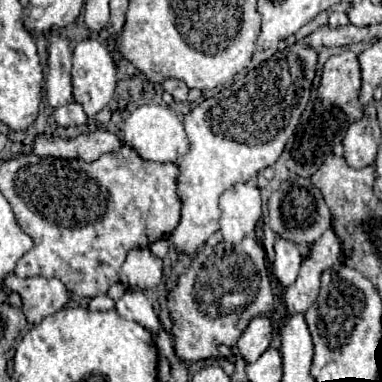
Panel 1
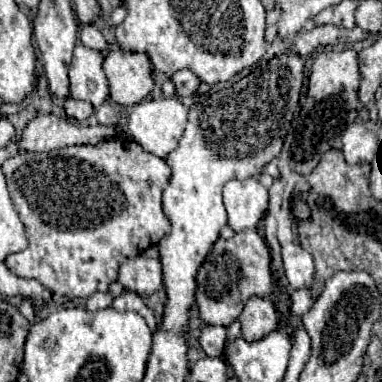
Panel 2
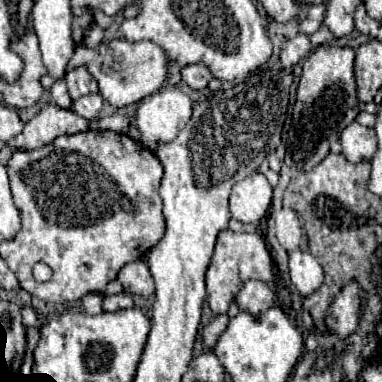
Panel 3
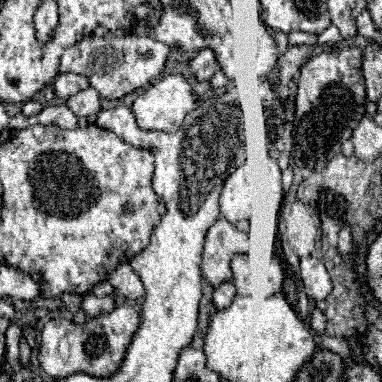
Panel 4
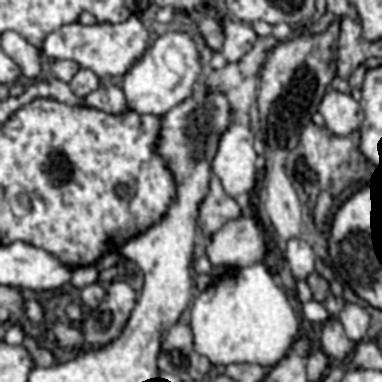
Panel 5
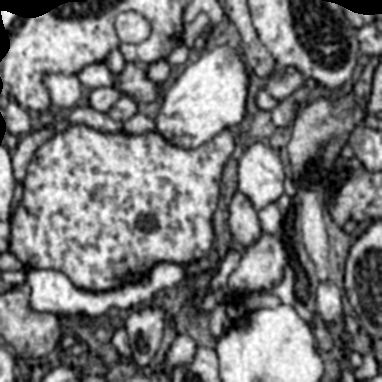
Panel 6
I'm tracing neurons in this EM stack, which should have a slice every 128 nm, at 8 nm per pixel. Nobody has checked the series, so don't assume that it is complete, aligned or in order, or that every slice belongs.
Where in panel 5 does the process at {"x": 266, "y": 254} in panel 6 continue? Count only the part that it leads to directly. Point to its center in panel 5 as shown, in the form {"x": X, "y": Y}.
{"x": 241, "y": 244}

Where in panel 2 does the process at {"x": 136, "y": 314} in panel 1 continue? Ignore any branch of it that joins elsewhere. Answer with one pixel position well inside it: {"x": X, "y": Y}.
{"x": 130, "y": 301}

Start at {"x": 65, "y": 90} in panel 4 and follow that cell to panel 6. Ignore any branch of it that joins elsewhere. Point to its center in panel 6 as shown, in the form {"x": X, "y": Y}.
{"x": 101, "y": 99}

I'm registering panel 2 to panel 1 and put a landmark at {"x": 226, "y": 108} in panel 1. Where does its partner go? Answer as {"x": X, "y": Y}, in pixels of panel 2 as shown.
{"x": 227, "y": 107}

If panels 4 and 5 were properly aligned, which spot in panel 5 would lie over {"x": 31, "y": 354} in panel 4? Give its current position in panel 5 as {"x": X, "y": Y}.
{"x": 31, "y": 342}

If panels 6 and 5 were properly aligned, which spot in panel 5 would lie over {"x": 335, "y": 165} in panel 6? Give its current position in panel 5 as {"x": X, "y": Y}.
{"x": 305, "y": 126}

